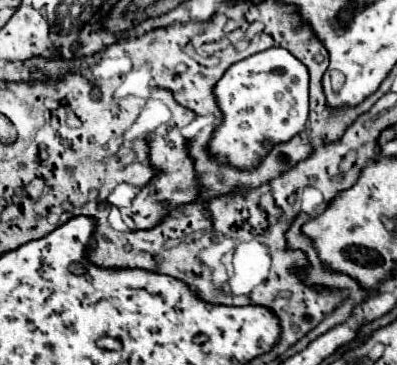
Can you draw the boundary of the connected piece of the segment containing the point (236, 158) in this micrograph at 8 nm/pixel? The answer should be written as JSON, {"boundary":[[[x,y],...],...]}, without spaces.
{"boundary":[[[273,47],[231,65],[215,85],[215,97],[225,119],[215,131],[209,151],[219,161],[249,169],[263,159],[273,143],[289,141],[305,129],[309,117],[309,71],[287,49]]]}

